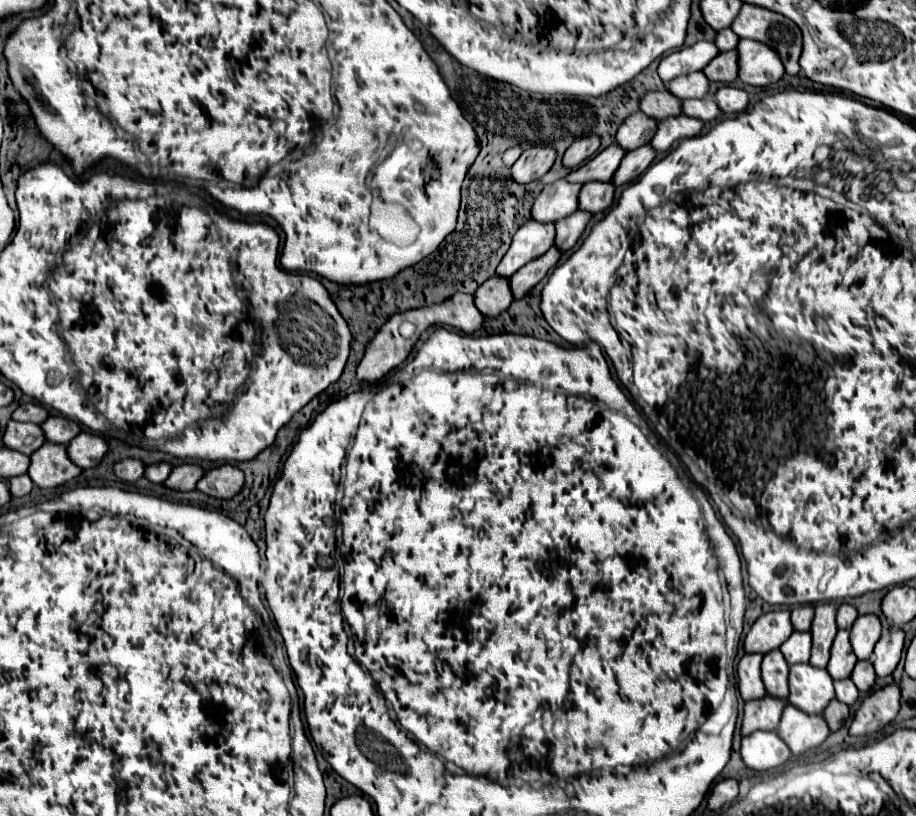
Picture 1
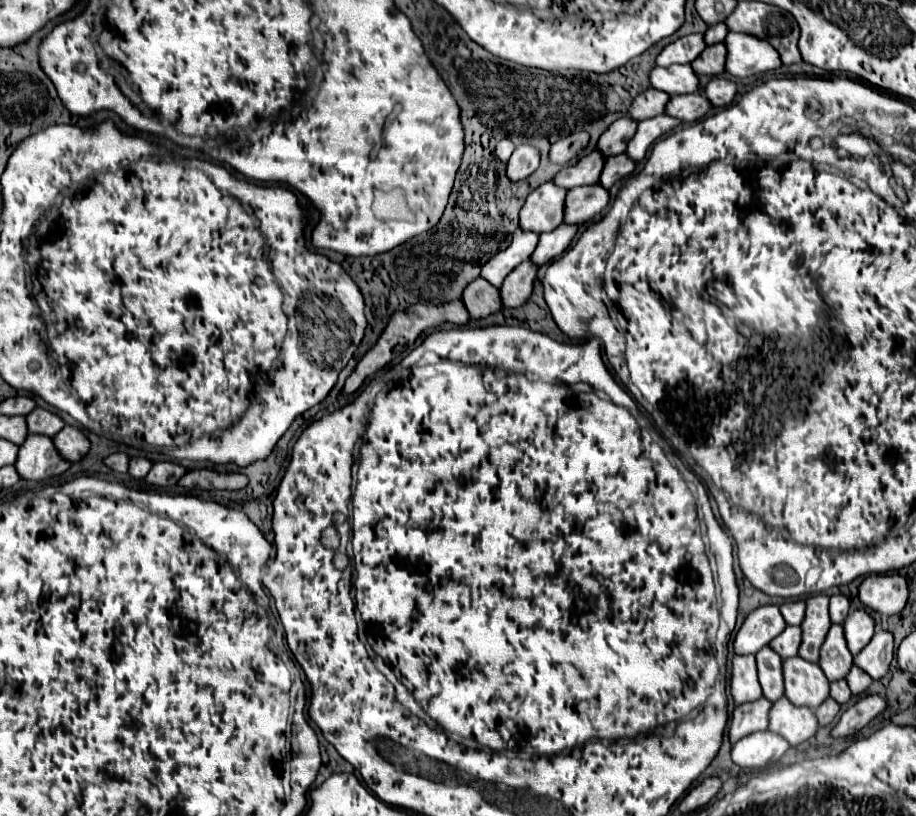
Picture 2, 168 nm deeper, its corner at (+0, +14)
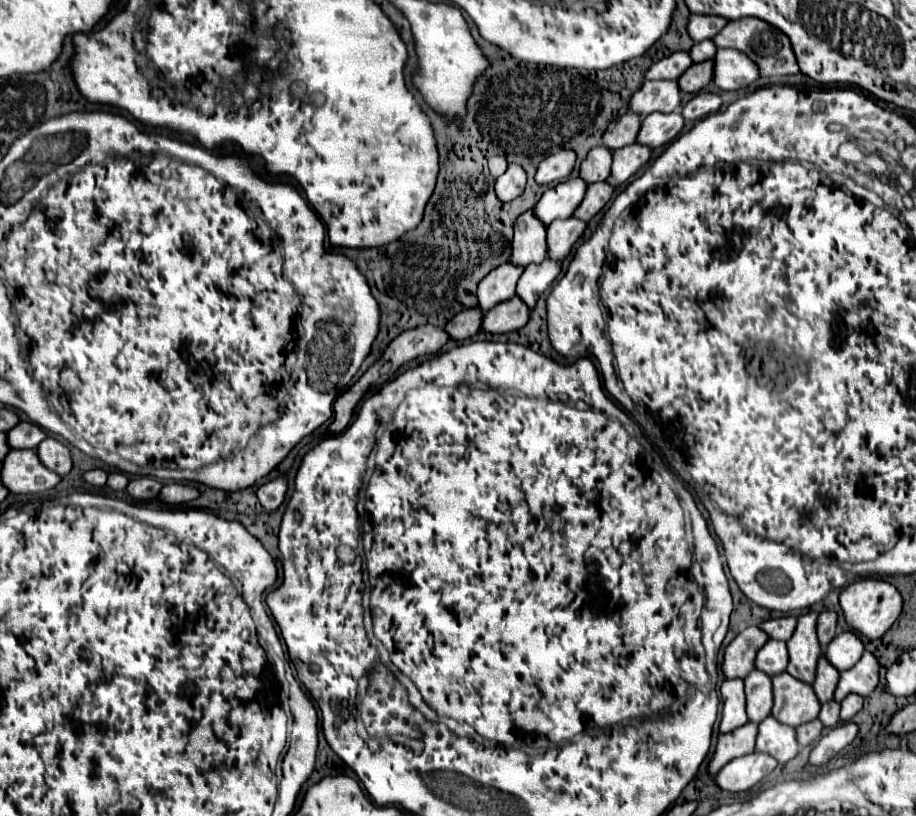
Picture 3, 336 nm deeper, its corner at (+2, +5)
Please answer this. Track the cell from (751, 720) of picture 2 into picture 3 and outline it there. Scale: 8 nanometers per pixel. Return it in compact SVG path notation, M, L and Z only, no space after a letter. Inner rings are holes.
M748 721L746 725L742 725L736 731L720 733L716 753L714 753L710 767L708 767L710 775L716 775L728 761L752 753L754 743L756 743L756 735L758 735L758 723L752 723L752 721Z

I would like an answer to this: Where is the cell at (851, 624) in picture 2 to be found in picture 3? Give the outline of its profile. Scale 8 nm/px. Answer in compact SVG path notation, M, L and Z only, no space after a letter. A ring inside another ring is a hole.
M844 631L832 639L832 643L826 647L826 657L832 661L832 665L840 667L840 671L846 671L858 663L858 659L864 653L862 639L854 631Z

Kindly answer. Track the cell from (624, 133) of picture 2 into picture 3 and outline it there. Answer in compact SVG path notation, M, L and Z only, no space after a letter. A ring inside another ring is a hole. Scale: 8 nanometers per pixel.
M594 147L588 157L580 165L580 177L586 179L586 183L596 183L608 179L612 167L612 151L608 147Z

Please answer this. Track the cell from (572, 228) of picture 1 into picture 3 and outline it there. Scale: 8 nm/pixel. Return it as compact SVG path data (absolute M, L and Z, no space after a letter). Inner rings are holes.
M546 257L542 263L530 263L518 281L516 293L532 309L536 305L538 295L544 293L552 285L552 281L558 277L558 273L560 273L560 263L550 257Z

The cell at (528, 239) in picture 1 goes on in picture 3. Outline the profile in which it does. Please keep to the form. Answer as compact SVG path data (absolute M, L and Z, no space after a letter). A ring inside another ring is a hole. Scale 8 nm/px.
M502 263L500 267L492 269L480 283L478 283L478 305L482 311L492 309L500 301L510 299L516 293L516 283L522 275L524 267Z

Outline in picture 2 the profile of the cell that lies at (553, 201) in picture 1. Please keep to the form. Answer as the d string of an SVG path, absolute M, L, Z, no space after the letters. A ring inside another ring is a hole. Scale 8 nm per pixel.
M552 182L542 184L526 198L520 210L520 228L534 234L544 234L562 224L564 218L564 198L566 190L554 186Z

